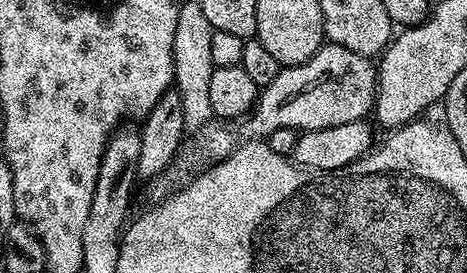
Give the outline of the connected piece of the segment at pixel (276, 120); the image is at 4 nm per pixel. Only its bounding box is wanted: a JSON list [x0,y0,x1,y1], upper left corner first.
[248,42,377,137]

